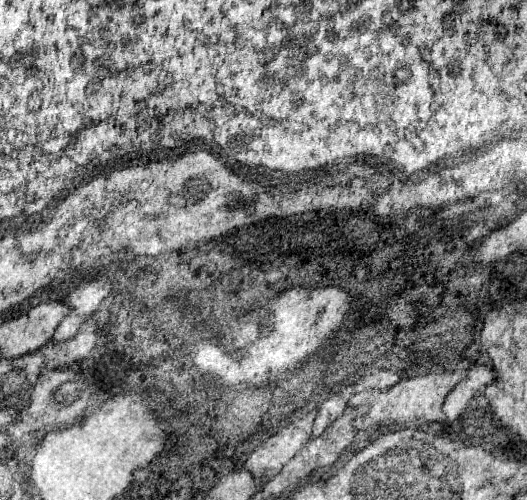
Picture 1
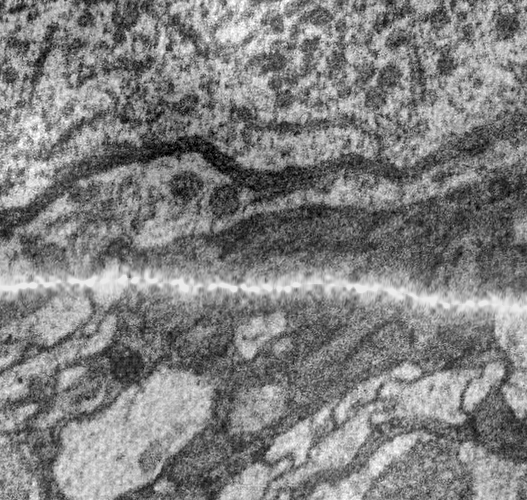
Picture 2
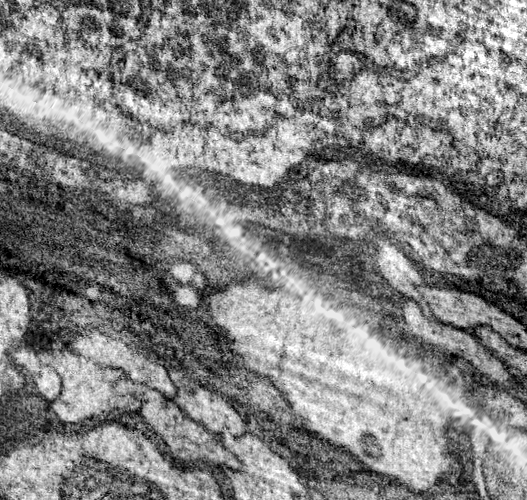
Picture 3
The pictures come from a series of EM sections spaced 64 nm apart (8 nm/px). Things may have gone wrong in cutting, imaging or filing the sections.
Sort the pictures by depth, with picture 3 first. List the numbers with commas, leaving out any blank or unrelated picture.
3, 2, 1

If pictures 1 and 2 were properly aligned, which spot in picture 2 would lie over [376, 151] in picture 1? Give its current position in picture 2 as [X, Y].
[366, 150]

